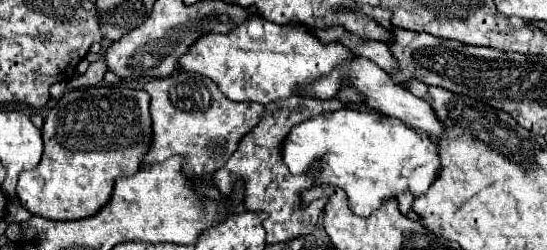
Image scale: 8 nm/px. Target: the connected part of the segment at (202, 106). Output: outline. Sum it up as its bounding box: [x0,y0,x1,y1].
[144,72,264,176]

